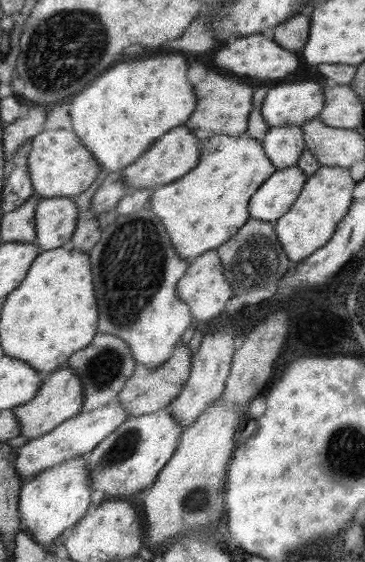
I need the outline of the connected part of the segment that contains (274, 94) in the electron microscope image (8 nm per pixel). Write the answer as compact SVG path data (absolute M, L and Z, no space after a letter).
M283 82L273 84L261 107L268 127L301 127L306 121L316 118L324 108L324 85L310 82Z

